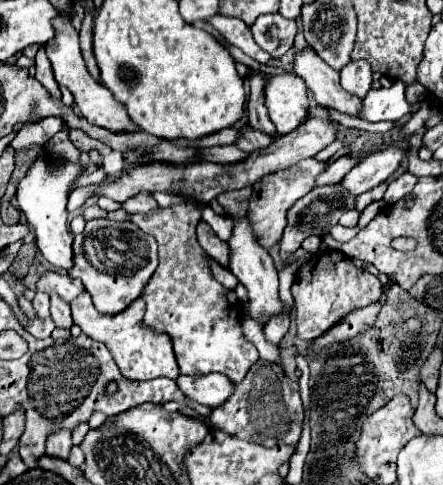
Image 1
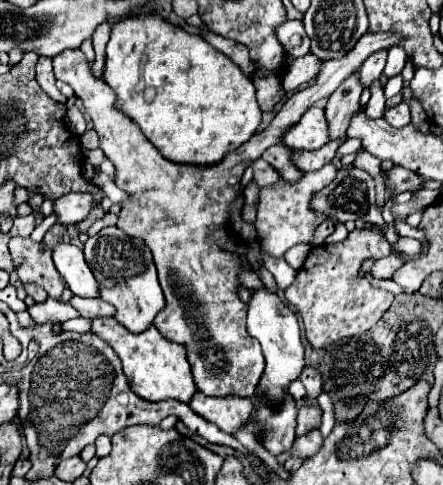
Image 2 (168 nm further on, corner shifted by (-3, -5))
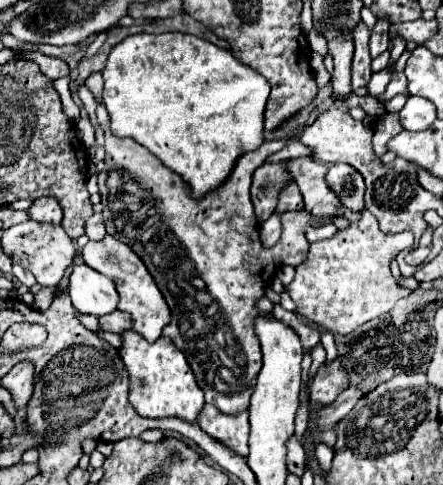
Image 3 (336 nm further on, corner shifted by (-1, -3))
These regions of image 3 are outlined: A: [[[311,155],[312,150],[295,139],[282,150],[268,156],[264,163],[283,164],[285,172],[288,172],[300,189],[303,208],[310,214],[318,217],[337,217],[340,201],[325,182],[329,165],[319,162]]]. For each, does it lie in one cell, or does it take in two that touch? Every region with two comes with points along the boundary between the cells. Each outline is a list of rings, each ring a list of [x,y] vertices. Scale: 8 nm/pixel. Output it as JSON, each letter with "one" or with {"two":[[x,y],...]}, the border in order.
{"A":{"two":[[310,156],[290,157],[281,162]]}}

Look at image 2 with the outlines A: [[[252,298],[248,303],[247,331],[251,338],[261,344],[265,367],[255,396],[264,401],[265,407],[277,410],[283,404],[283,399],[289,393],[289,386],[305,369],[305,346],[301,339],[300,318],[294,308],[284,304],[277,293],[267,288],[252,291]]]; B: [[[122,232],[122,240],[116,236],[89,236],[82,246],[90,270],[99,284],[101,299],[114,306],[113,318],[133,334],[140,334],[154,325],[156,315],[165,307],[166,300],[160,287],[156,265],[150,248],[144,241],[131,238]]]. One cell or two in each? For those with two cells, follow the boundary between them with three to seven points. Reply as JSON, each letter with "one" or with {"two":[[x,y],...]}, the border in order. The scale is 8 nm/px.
{"A":"one","B":"one"}

